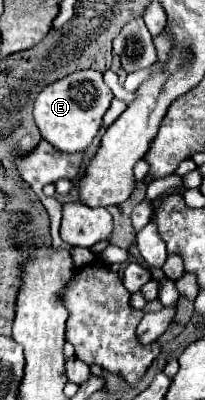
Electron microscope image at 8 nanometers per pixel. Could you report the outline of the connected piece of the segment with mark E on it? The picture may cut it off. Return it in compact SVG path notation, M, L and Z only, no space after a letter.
M84 69L48 85L34 103L34 119L42 137L62 153L84 151L92 145L102 127L102 117L110 107L112 91L102 81L102 73Z

